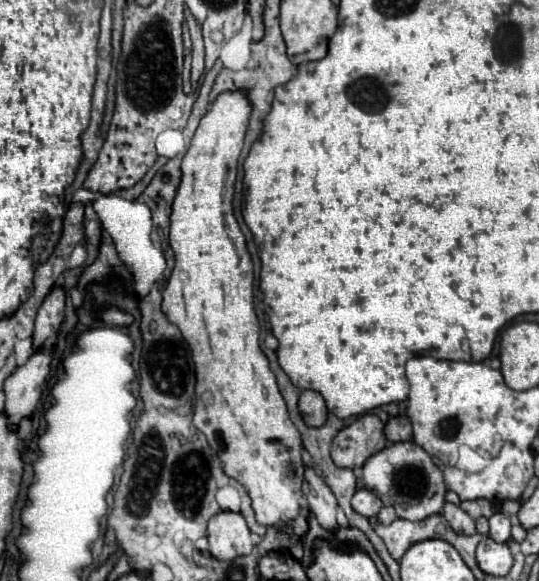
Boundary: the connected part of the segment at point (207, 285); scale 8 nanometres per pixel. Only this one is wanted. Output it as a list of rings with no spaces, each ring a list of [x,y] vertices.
[[[224,91],[214,99],[206,115],[200,119],[190,149],[182,159],[182,179],[170,215],[170,247],[174,249],[176,265],[164,289],[162,313],[180,329],[182,337],[192,349],[198,395],[192,423],[206,435],[210,447],[222,461],[224,473],[242,483],[248,491],[256,521],[264,527],[276,527],[290,535],[292,521],[300,515],[302,509],[300,499],[306,471],[302,459],[302,435],[298,435],[298,429],[288,417],[284,397],[276,385],[276,377],[270,371],[268,359],[258,345],[260,325],[252,305],[254,265],[246,249],[246,239],[232,211],[236,167],[248,121],[250,99],[246,99],[242,91]]]

